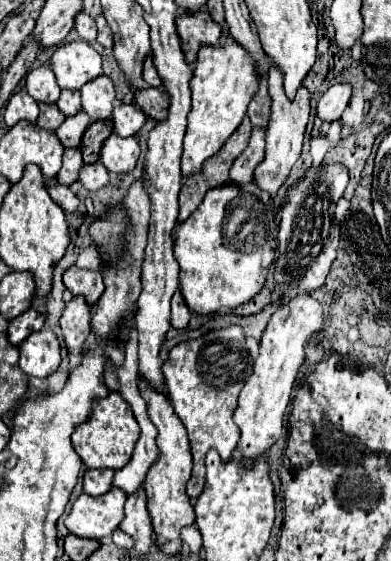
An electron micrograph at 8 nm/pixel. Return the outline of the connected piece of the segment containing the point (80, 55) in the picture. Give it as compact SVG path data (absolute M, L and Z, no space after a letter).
M72 41L66 45L60 45L50 65L56 73L58 85L62 89L80 89L88 79L94 79L102 73L102 61L100 53L86 41Z

